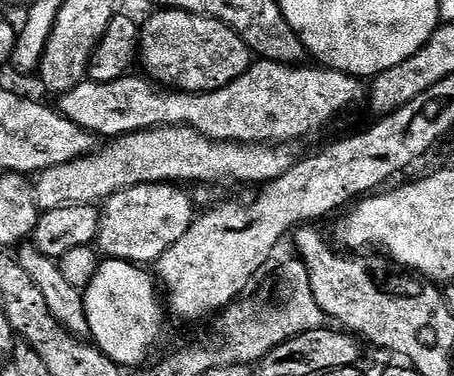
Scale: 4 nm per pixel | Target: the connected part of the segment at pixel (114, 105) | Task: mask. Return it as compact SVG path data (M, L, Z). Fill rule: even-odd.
M258 59L251 64L248 72L240 75L240 79L228 83L228 87L207 93L183 93L169 87L159 87L145 76L134 76L127 75L108 83L89 79L81 81L72 87L72 91L57 98L56 108L72 119L76 127L84 127L84 131L100 139L123 137L126 133L145 129L184 125L187 129L211 137L213 141L286 145L328 128L345 109L352 108L364 97L364 85L359 78L310 63L285 65Z

